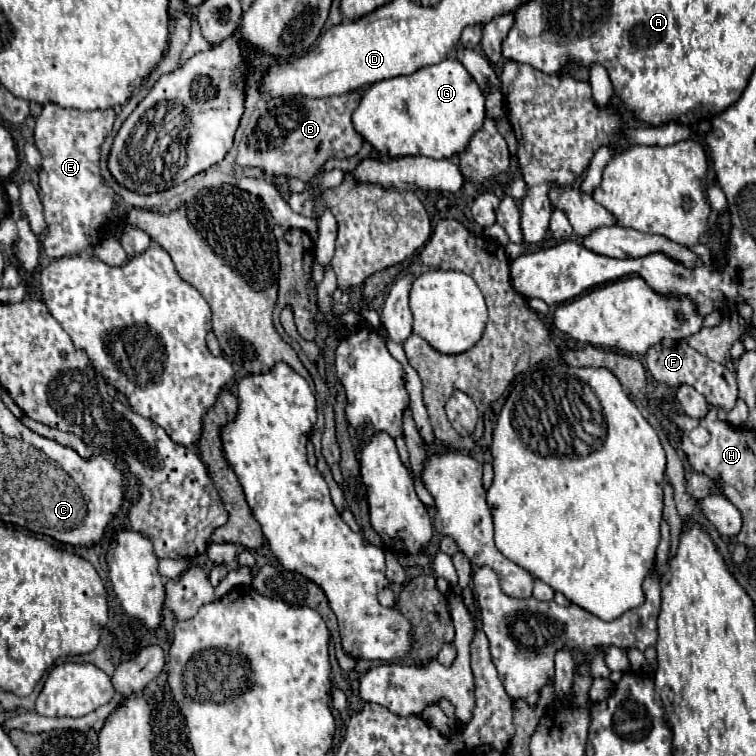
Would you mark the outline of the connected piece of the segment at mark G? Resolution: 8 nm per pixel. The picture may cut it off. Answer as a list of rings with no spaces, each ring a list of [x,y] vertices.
[[[455,58],[419,68],[411,76],[395,76],[371,84],[353,112],[357,134],[361,134],[381,156],[389,158],[451,158],[467,148],[469,138],[479,130],[483,120],[485,98],[477,82]]]

